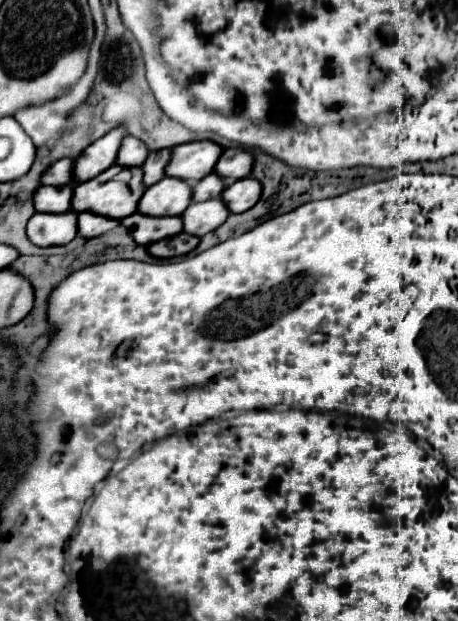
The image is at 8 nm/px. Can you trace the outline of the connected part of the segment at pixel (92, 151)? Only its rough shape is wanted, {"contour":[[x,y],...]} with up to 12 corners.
{"contour":[[123,125],[91,143],[75,159],[75,181],[115,165]]}

